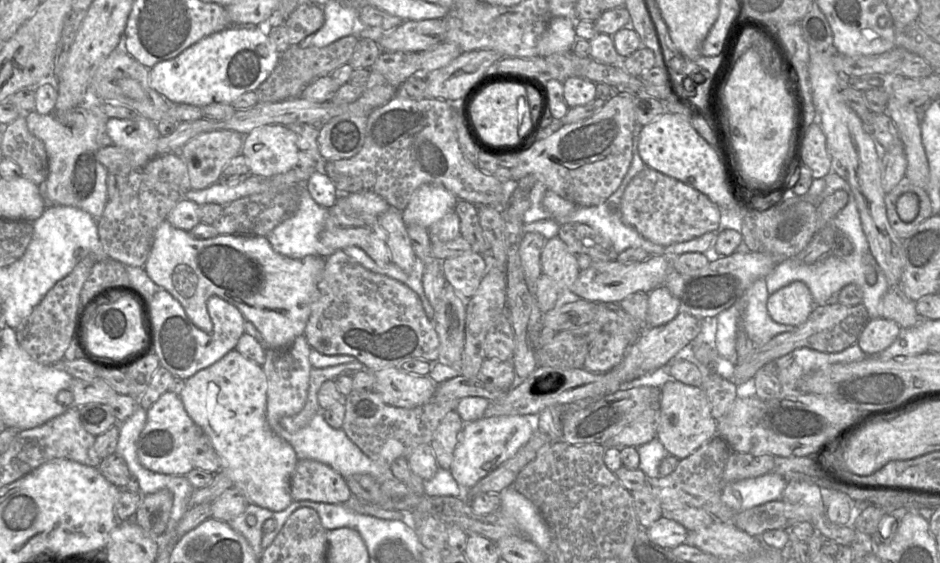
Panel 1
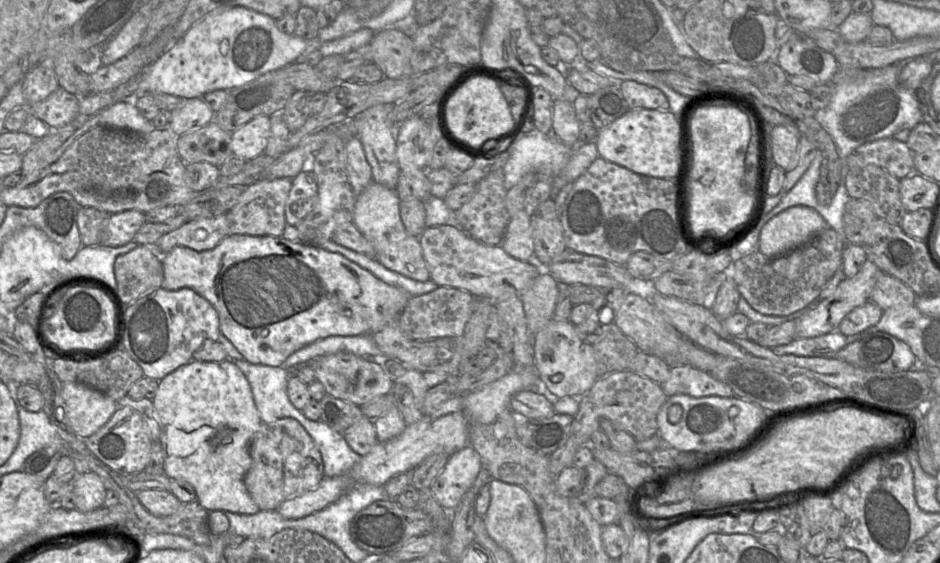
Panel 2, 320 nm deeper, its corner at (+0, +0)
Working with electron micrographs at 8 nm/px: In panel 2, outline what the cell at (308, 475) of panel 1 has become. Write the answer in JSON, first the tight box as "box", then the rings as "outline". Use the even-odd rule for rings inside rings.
{"box":[244,418,325,510],"outline":[[[294,418],[262,423],[251,440],[250,455],[252,464],[244,483],[260,510],[276,510],[284,501],[314,489],[325,478],[320,451]]]}

